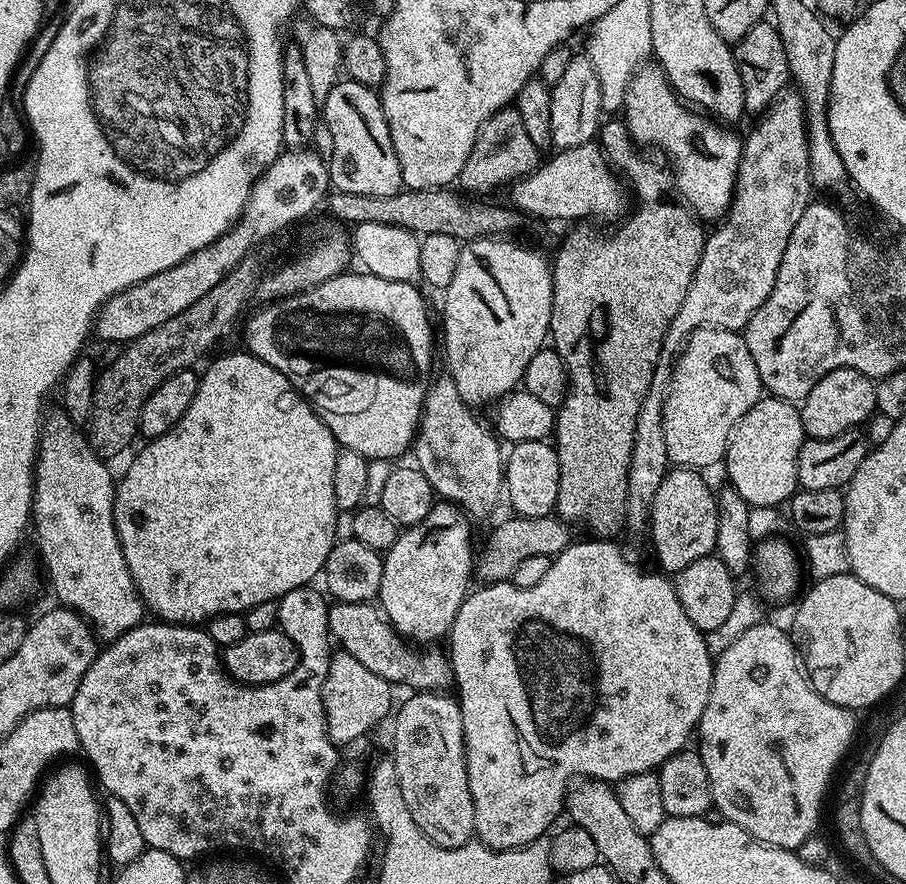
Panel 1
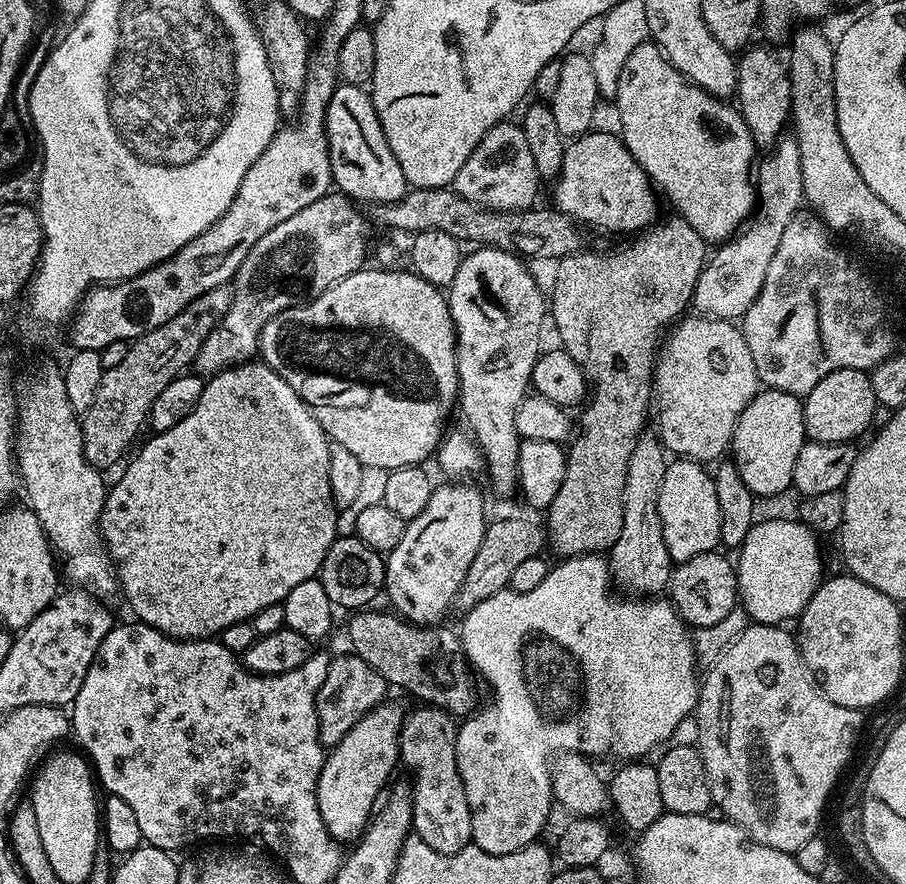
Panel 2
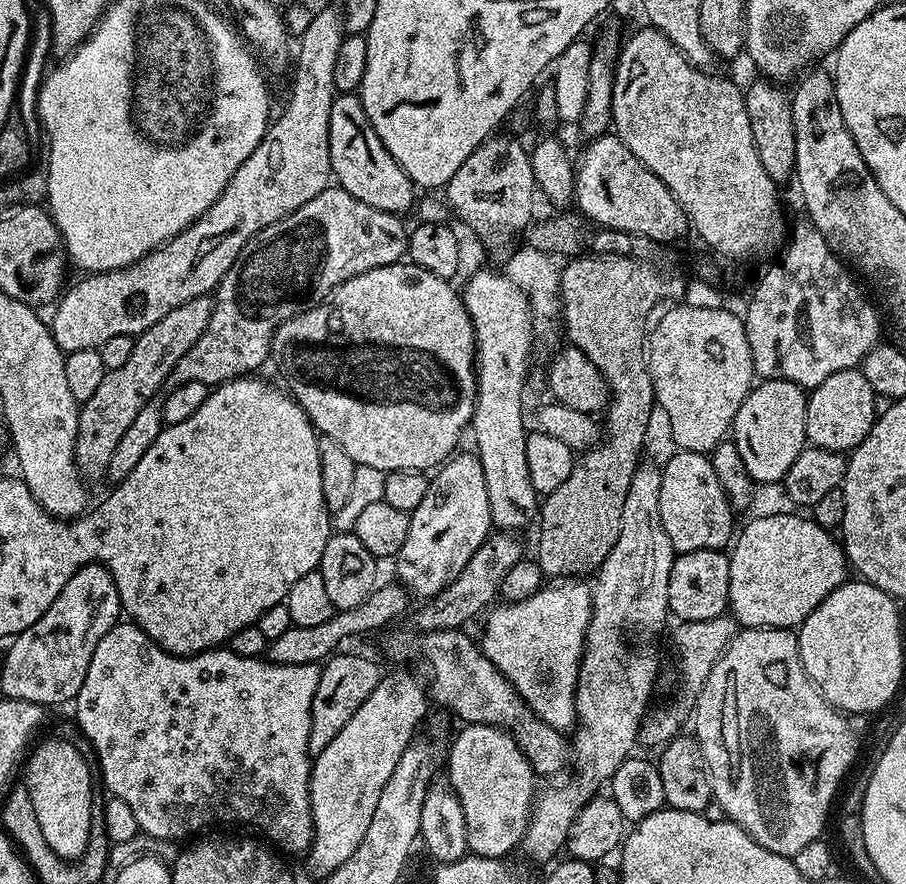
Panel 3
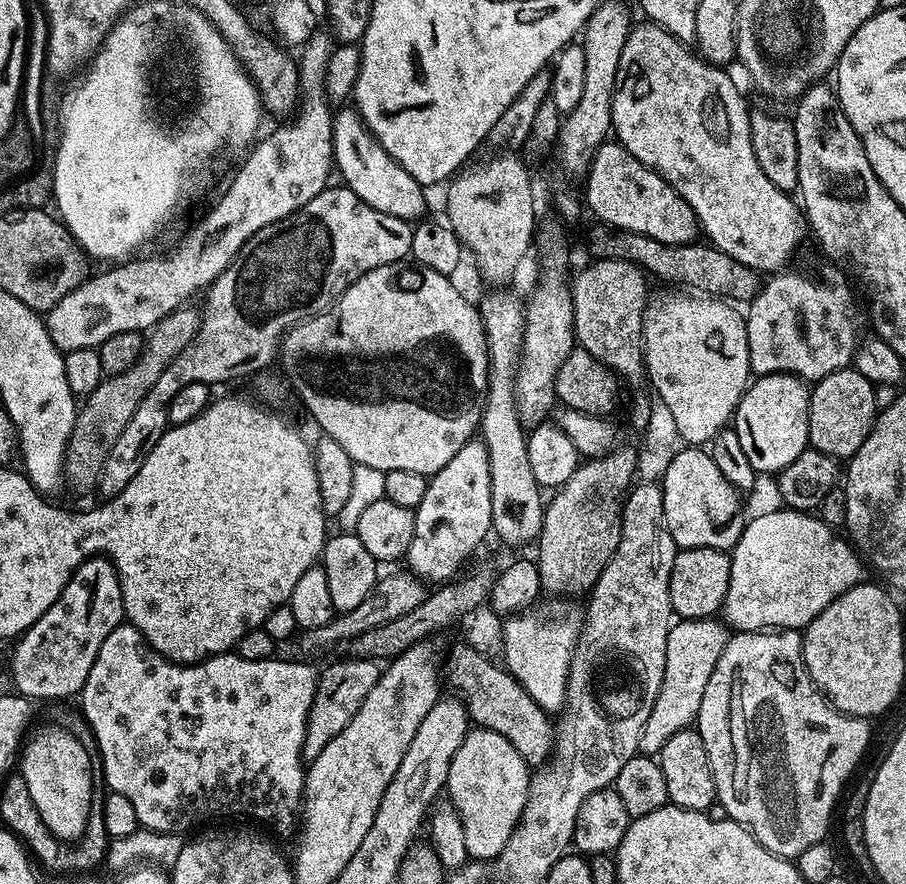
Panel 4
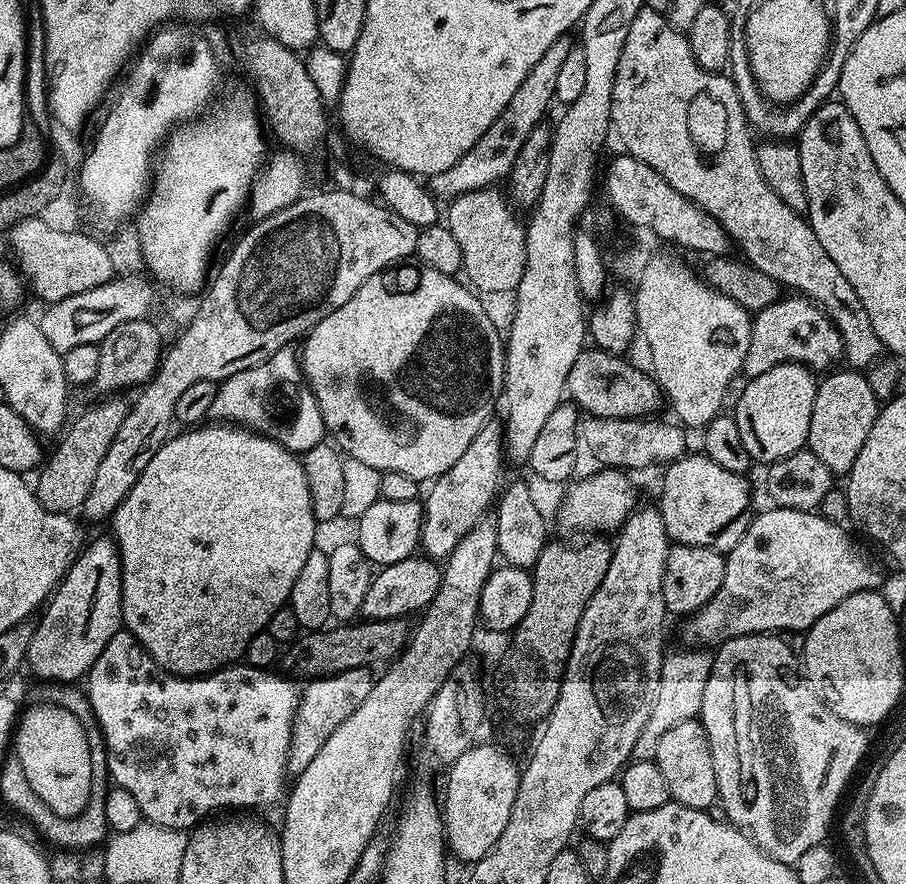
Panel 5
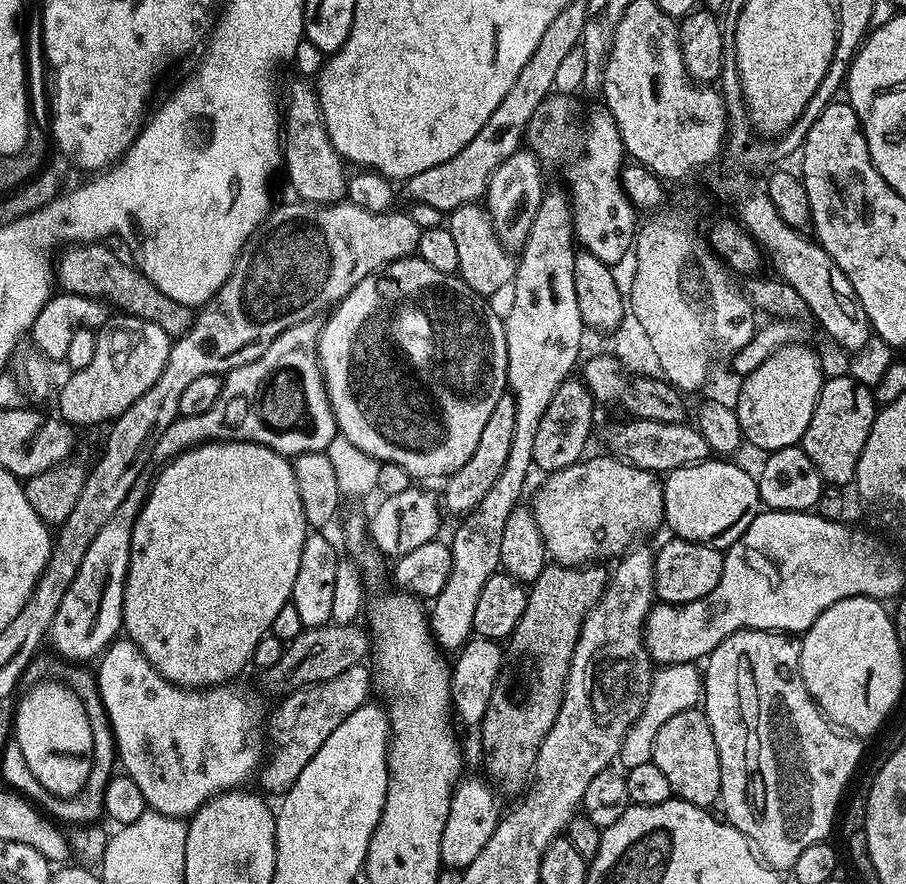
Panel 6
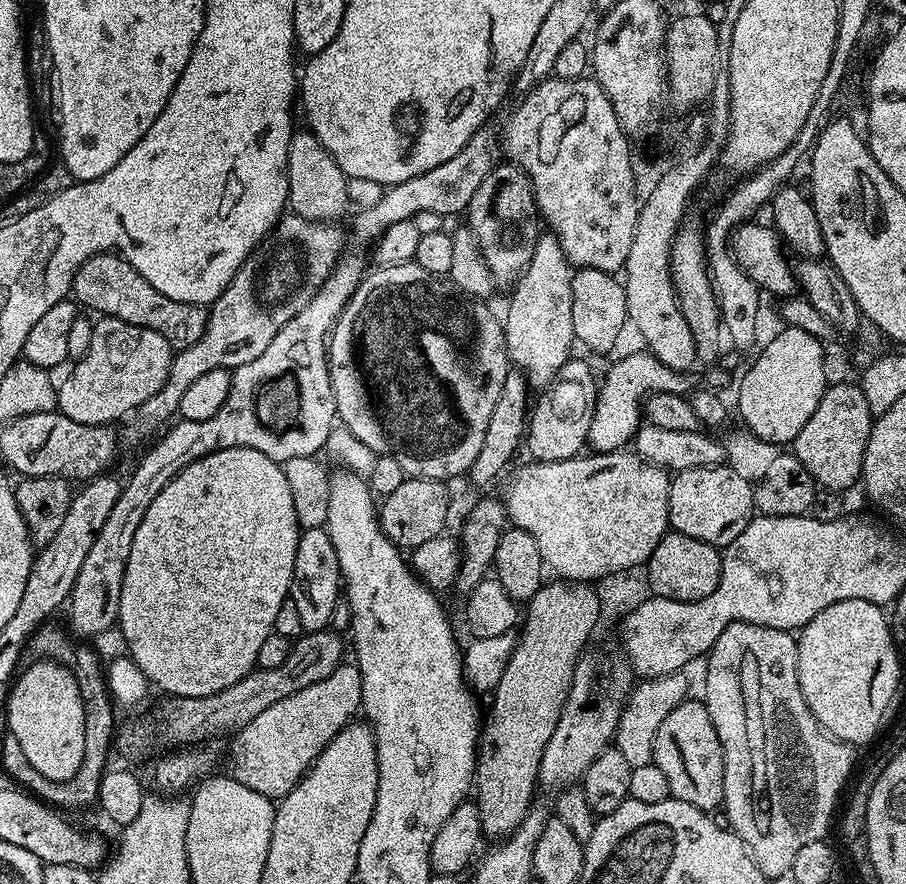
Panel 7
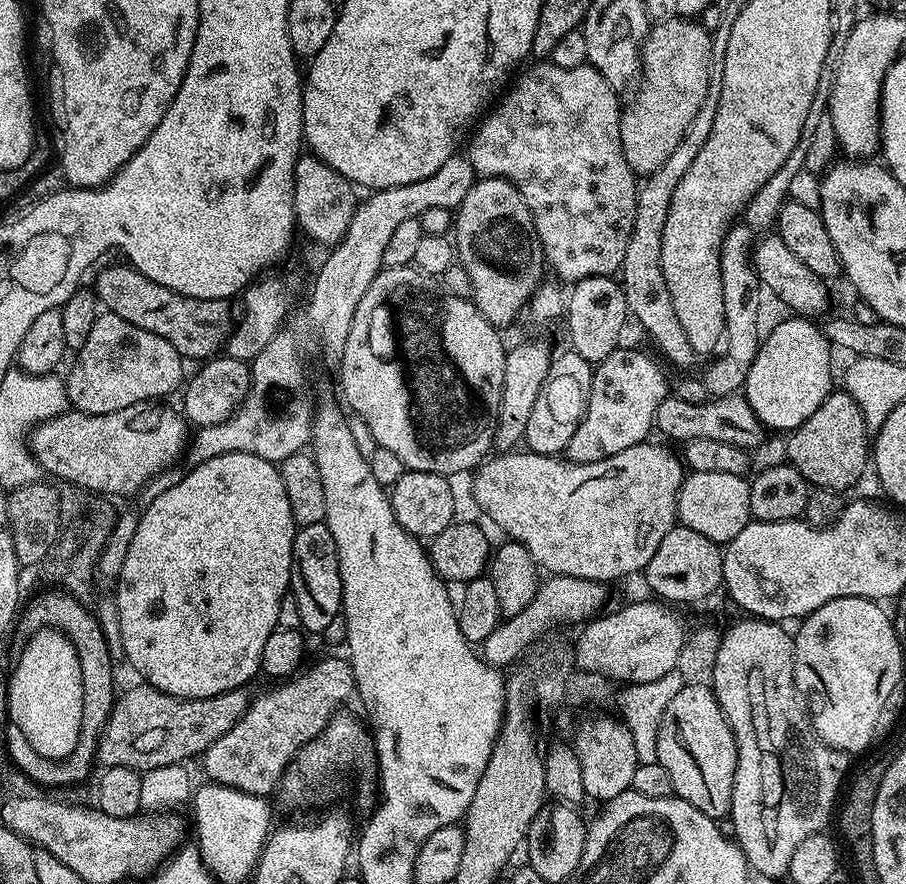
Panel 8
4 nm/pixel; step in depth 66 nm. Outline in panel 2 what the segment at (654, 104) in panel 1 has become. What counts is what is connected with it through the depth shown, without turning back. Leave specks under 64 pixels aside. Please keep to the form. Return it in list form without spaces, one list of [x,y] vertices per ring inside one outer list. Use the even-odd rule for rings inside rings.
[[[645,42],[638,46],[638,50],[634,50],[634,54],[630,54],[630,58],[626,58],[626,66],[622,66],[622,74],[618,82],[618,90],[614,97],[616,103],[616,112],[620,115],[619,135],[622,137],[624,145],[630,150],[632,157],[642,166],[642,170],[652,181],[653,185],[662,193],[663,199],[673,204],[675,211],[685,220],[690,222],[690,226],[694,226],[694,230],[698,230],[698,234],[706,242],[723,242],[731,240],[737,232],[740,231],[742,225],[753,215],[754,209],[757,207],[756,185],[754,183],[754,160],[752,164],[752,152],[754,153],[754,145],[752,135],[746,126],[746,122],[740,117],[739,107],[733,106],[727,99],[719,96],[712,96],[706,90],[702,90],[698,85],[690,83],[674,65],[665,58],[660,47],[654,42]]]

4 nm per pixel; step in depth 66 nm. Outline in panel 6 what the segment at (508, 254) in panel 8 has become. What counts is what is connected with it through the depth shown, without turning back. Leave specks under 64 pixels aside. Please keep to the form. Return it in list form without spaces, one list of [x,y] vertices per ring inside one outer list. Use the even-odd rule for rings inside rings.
[[[521,146],[498,170],[494,172],[488,183],[486,207],[500,241],[509,250],[519,250],[524,247],[526,234],[530,234],[530,226],[534,222],[534,214],[542,206],[542,198],[546,191],[542,161],[535,152]]]

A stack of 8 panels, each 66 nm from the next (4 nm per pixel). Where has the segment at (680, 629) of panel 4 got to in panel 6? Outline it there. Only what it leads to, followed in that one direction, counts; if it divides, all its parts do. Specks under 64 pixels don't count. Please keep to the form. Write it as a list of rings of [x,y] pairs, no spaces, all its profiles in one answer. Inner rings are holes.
[[[665,664],[657,667],[652,674],[650,694],[646,694],[646,702],[642,706],[642,714],[626,730],[626,738],[622,738],[622,746],[618,757],[625,769],[652,763],[654,754],[654,738],[658,738],[658,730],[674,714],[682,714],[682,710],[690,710],[701,703],[704,694],[704,677],[696,664]]]

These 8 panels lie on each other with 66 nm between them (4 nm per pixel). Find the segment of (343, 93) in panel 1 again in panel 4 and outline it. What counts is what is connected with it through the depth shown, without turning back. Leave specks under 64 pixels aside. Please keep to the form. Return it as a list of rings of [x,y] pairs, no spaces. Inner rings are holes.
[[[344,106],[332,118],[332,151],[334,164],[343,183],[351,192],[358,194],[366,206],[374,206],[374,210],[382,210],[382,214],[394,214],[394,218],[402,218],[416,222],[425,215],[425,189],[394,158],[390,158],[381,150],[380,144],[372,133],[364,127],[364,119],[355,107]]]

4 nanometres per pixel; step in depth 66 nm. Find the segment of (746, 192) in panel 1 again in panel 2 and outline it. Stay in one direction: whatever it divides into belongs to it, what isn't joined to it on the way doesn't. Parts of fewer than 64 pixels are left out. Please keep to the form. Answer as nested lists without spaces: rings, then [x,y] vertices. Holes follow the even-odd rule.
[[[781,138],[772,145],[768,156],[764,161],[759,161],[754,172],[756,185],[756,198],[758,207],[754,215],[741,227],[740,231],[731,240],[725,240],[719,245],[720,248],[707,257],[706,263],[696,283],[696,289],[692,295],[691,307],[697,313],[713,317],[717,320],[739,321],[746,314],[746,310],[758,298],[762,290],[762,282],[766,282],[766,270],[774,259],[774,250],[778,250],[778,238],[786,230],[790,218],[794,218],[796,212],[801,211],[804,199],[804,183],[802,182],[802,162],[798,142],[794,138]],[[641,434],[636,438],[634,454],[628,459],[626,470],[626,486],[622,494],[624,517],[622,518],[622,534],[618,534],[618,542],[610,549],[610,576],[625,588],[625,593],[635,594],[640,598],[652,598],[667,589],[671,579],[674,561],[666,550],[666,542],[662,538],[661,522],[658,518],[658,490],[662,486],[662,478],[666,474],[670,460],[666,449],[660,443],[659,435]]]

